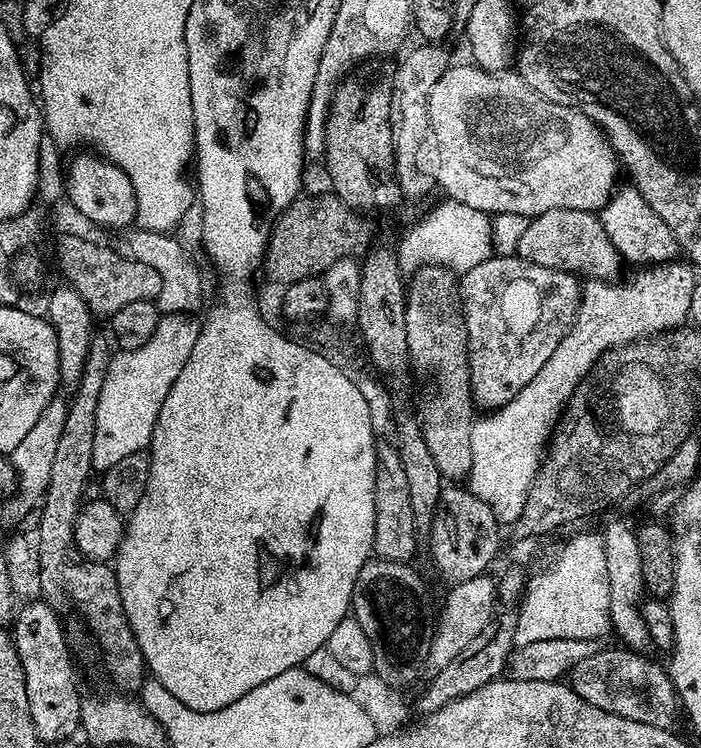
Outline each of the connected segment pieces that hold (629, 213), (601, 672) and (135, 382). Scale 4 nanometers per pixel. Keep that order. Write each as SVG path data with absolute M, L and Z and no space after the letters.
M633 186L617 187L604 207L599 209L598 217L606 238L618 250L618 254L625 261L634 260L636 265L644 266L651 262L671 261L678 252L678 245L670 226L650 210L641 194Z
M627 647L612 648L609 652L599 650L592 657L583 658L570 669L570 686L580 695L586 703L600 707L610 714L621 715L622 718L630 718L637 722L646 722L647 725L671 729L676 720L676 708L678 712L678 697L676 688L668 676L668 669L663 663L655 664L652 660L640 656L639 651L629 650Z
M188 314L161 315L158 330L154 330L154 338L150 338L146 346L138 346L138 350L117 351L109 359L106 382L102 384L102 394L98 396L94 418L93 469L107 470L110 466L114 466L114 462L122 462L122 458L143 452L151 445L154 426L158 422L158 410L162 410L162 402L166 402L166 394L170 394L174 378L182 374L182 366L186 366L190 350L194 350L198 324L192 319L193 317Z

